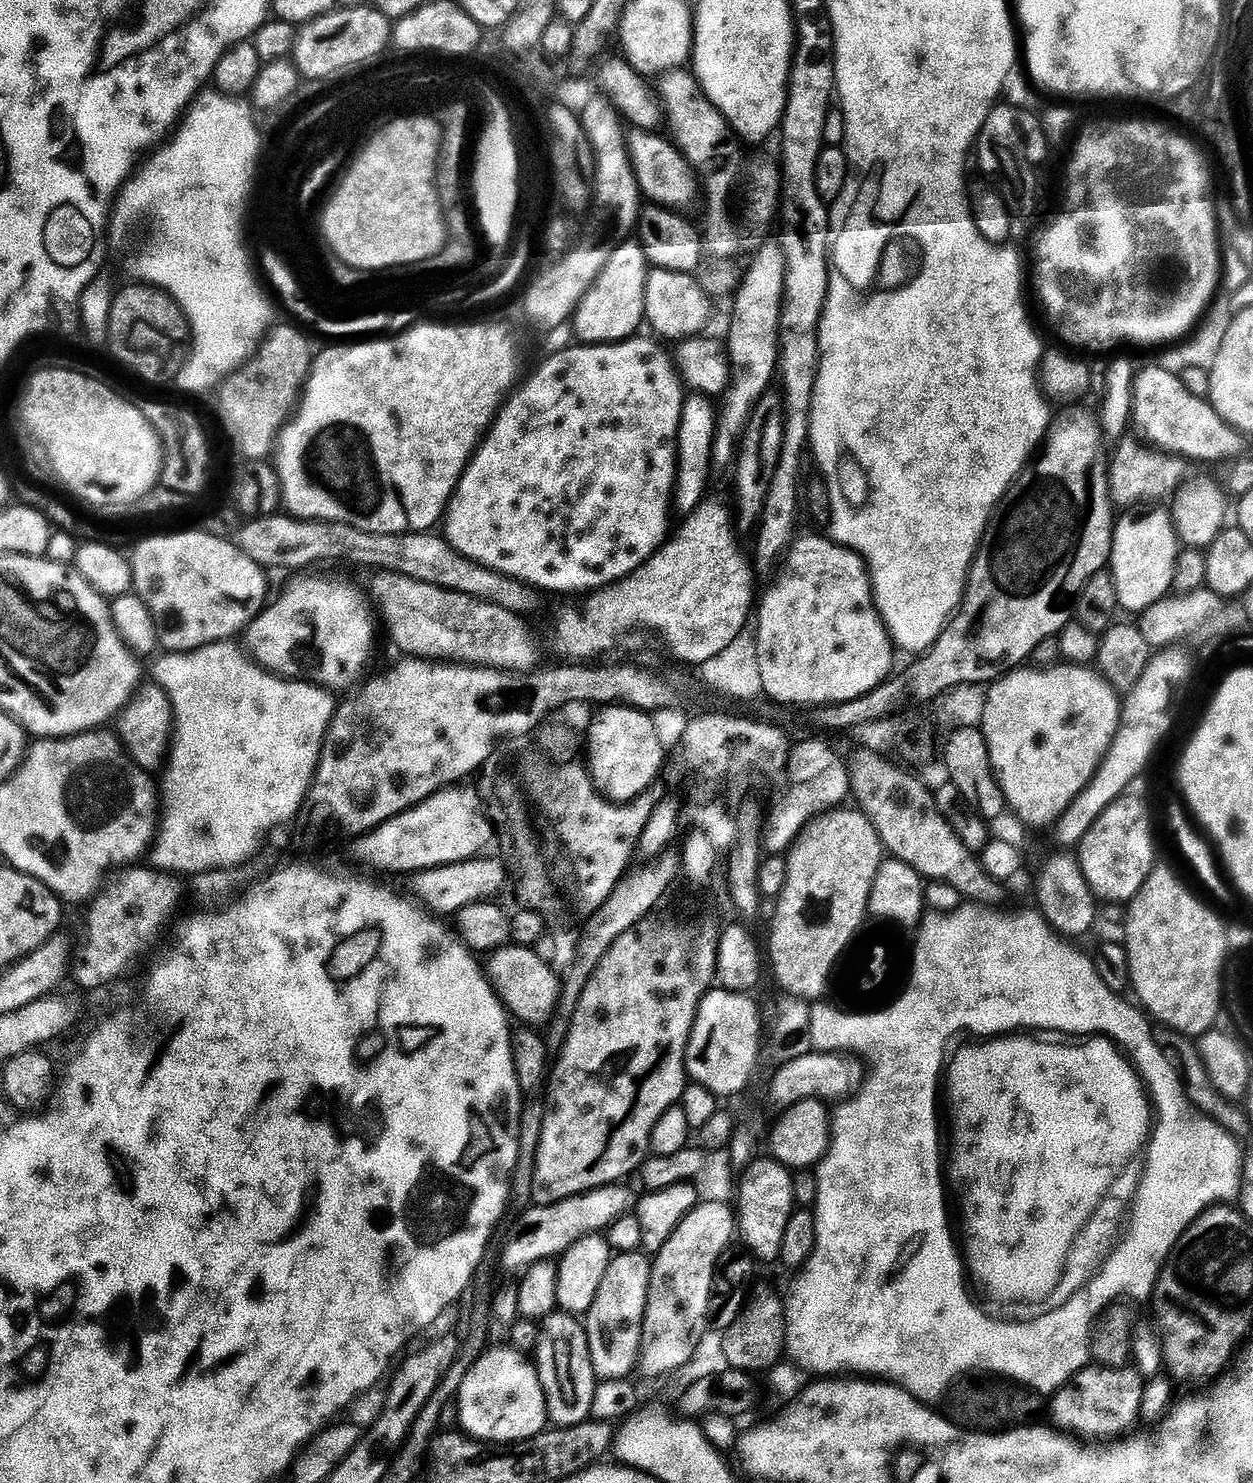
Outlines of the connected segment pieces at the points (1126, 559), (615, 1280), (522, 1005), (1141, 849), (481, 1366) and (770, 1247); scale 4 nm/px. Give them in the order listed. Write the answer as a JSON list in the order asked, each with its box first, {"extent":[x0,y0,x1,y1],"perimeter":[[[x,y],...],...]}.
[{"extent":[1110,512,1178,614],"perimeter":[[[1152,512],[1149,516],[1120,516],[1115,521],[1110,573],[1116,588],[1116,602],[1121,609],[1139,614],[1165,599],[1172,592],[1178,541],[1172,516]]]},{"extent":[588,1250,653,1356],"perimeter":[[[640,1250],[613,1255],[606,1274],[602,1274],[602,1284],[598,1286],[592,1309],[588,1312],[592,1316],[600,1316],[600,1320],[596,1320],[596,1324],[600,1324],[600,1328],[596,1328],[600,1336],[624,1336],[624,1340],[628,1340],[628,1344],[624,1344],[624,1348],[628,1348],[624,1356],[632,1356],[632,1344],[641,1344],[652,1266],[653,1261]]]},{"extent":[486,946,561,1026],"perimeter":[[[519,946],[499,948],[497,952],[491,953],[487,960],[486,975],[491,980],[492,988],[504,1003],[505,1008],[508,1009],[513,1021],[521,1020],[519,1023],[524,1026],[540,1026],[536,1024],[548,1024],[551,1020],[553,1022],[559,1006],[561,984],[557,969],[551,963],[540,958],[531,947]]]},{"extent":[1078,790,1157,902],"perimeter":[[[1135,790],[1113,801],[1078,845],[1080,874],[1104,902],[1127,902],[1142,890],[1146,878],[1157,867],[1156,840],[1152,837],[1153,813],[1150,804]]]},{"extent":[454,1346,550,1446],"perimeter":[[[494,1346],[490,1348],[490,1352],[487,1350],[481,1351],[480,1356],[474,1362],[472,1369],[466,1374],[465,1381],[462,1382],[460,1392],[457,1393],[454,1401],[454,1408],[460,1411],[460,1424],[465,1433],[471,1436],[473,1440],[481,1441],[485,1444],[491,1444],[493,1446],[498,1444],[517,1444],[520,1440],[529,1440],[539,1434],[539,1432],[545,1431],[549,1427],[550,1421],[548,1419],[548,1407],[546,1406],[546,1394],[542,1390],[542,1382],[540,1376],[536,1373],[535,1363],[527,1355],[518,1353],[509,1346]]]},{"extent":[734,1158,797,1262],"perimeter":[[[757,1158],[739,1173],[734,1195],[735,1227],[739,1238],[741,1236],[745,1246],[749,1248],[748,1252],[757,1261],[776,1262],[780,1259],[782,1234],[786,1232],[786,1222],[790,1222],[797,1207],[792,1178],[793,1173],[785,1164],[771,1158]]]}]

